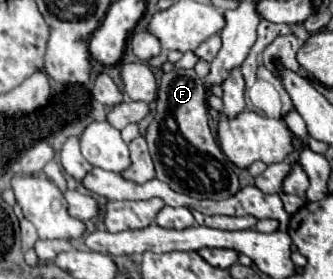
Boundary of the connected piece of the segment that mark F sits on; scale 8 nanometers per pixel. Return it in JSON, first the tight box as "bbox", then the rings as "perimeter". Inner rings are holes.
{"bbox":[145,69,237,201],"perimeter":[[[193,69],[163,73],[161,89],[157,89],[155,117],[145,131],[145,139],[155,163],[155,177],[173,191],[211,201],[223,201],[237,193],[237,173],[209,129],[205,85]]]}

